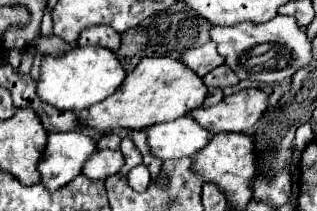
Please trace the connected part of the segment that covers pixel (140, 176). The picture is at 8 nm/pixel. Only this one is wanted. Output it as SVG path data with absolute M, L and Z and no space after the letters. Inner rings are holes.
M140 164L128 172L128 180L132 182L134 190L144 190L144 186L148 186L148 182L150 182L150 172L146 166Z

